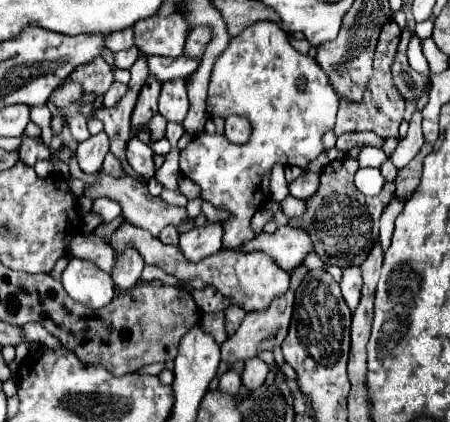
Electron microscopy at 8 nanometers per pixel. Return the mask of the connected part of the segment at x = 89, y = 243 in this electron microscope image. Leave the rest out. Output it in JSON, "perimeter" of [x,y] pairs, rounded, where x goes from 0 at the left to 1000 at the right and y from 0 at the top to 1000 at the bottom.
{"perimeter":[[[173,552],[160,566],[156,604],[160,609],[178,609],[178,614],[196,614],[196,618],[213,618],[213,628],[222,637],[249,642],[249,623],[253,623],[258,595],[240,576],[218,566],[213,557],[182,557],[182,552]]]}

